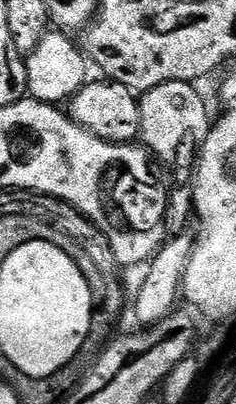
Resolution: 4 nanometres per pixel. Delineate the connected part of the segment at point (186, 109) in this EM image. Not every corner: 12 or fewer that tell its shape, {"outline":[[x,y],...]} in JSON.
{"outline":[[192,83],[140,96],[139,139],[162,164],[185,167],[209,135]]}

